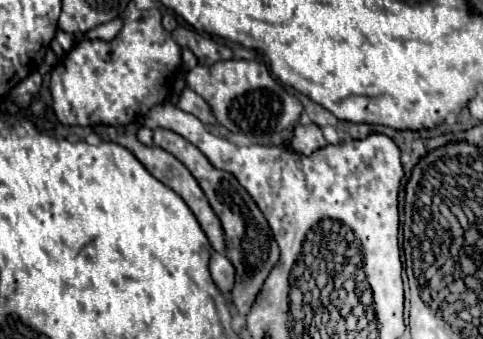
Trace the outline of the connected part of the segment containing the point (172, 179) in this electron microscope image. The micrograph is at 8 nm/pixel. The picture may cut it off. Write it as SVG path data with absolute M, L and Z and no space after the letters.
M100 125L100 135L106 139L106 141L116 141L116 143L120 143L120 145L124 145L126 149L130 149L136 157L138 157L138 161L158 179L158 181L162 181L164 185L168 185L170 189L174 189L182 199L184 199L184 203L192 209L192 213L196 215L196 219L198 219L198 223L200 223L200 227L202 227L202 231L206 233L206 237L208 237L208 241L210 241L210 245L212 245L212 249L214 251L218 251L218 253L224 253L226 251L226 247L224 247L224 231L222 231L222 225L220 225L220 221L218 221L218 217L214 215L214 211L212 211L212 207L208 205L208 199L204 197L204 193L202 193L202 189L200 189L200 185L196 183L196 179L190 175L190 171L174 157L174 155L170 155L168 151L164 151L164 149L160 149L160 147L156 147L156 145L152 145L152 147L146 147L146 145L142 145L138 139L136 139L136 129L138 129L140 125L130 125L128 129L126 129L126 133L120 133L120 131L116 131L114 127L104 127L104 125Z

